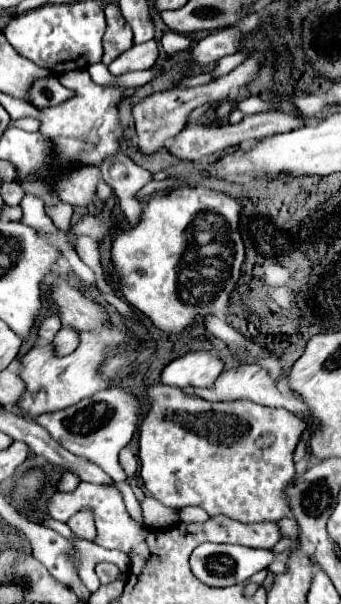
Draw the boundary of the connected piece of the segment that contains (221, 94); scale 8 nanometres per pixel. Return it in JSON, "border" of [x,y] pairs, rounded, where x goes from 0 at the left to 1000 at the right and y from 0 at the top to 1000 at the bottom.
{"border":[[[742,89],[730,99],[718,99],[707,109],[695,109],[683,119],[601,139],[601,142],[578,142],[578,146],[548,146],[548,149],[466,149],[437,156],[431,162],[419,162],[408,172],[390,175],[390,195],[396,195],[396,215],[402,215],[402,248],[413,255],[455,255],[460,248],[472,248],[484,242],[490,232],[501,232],[519,219],[531,219],[543,212],[543,199],[548,192],[578,179],[595,175],[607,169],[642,169],[654,162],[666,162],[677,146],[707,146],[724,142],[748,123],[760,119],[760,96],[765,89]]]}

